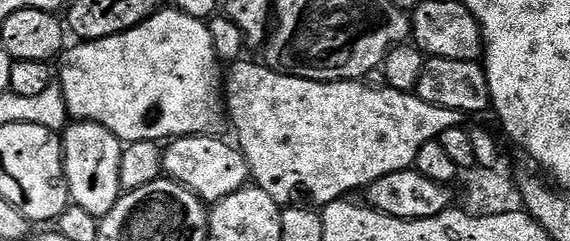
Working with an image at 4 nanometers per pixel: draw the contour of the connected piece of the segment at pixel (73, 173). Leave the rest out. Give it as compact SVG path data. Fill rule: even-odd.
M76 120L64 129L62 143L64 181L68 184L71 203L97 218L110 214L122 195L119 176L123 156L122 141L110 130L106 130L106 126L96 124L93 120Z

